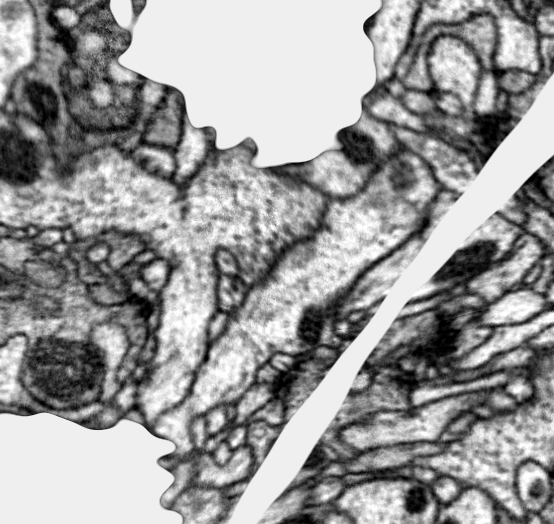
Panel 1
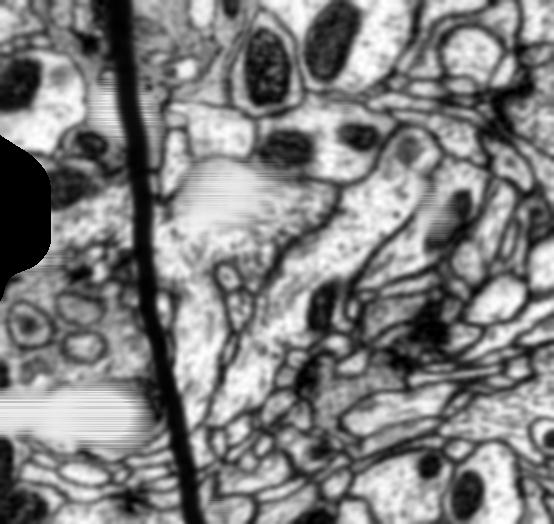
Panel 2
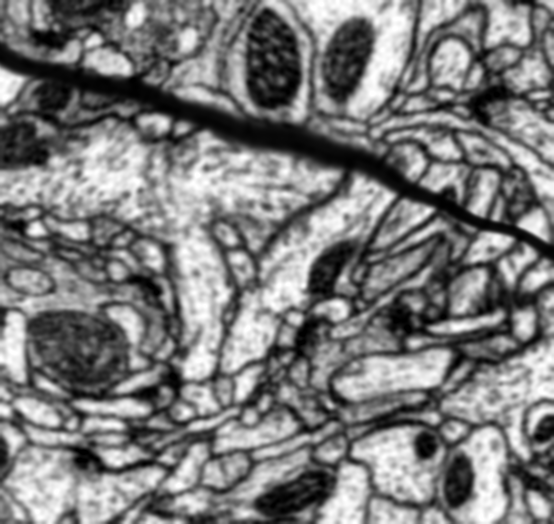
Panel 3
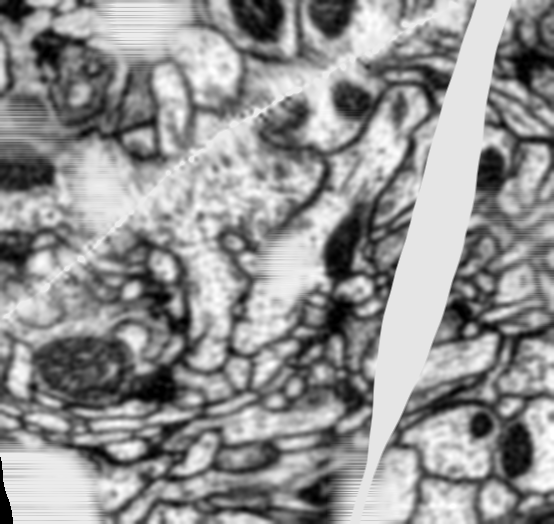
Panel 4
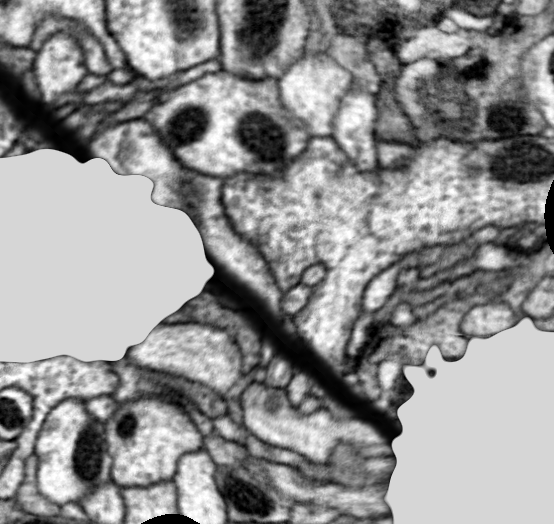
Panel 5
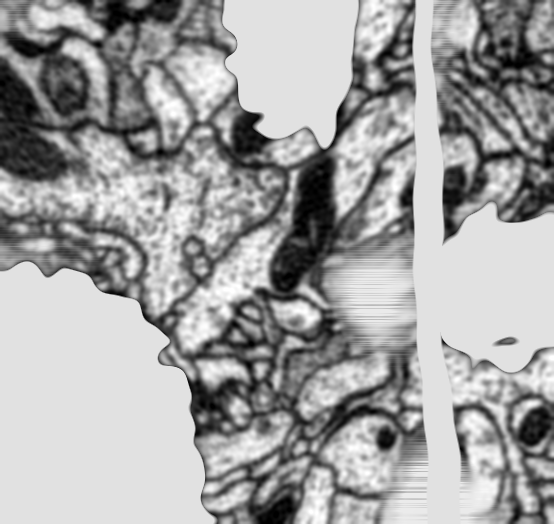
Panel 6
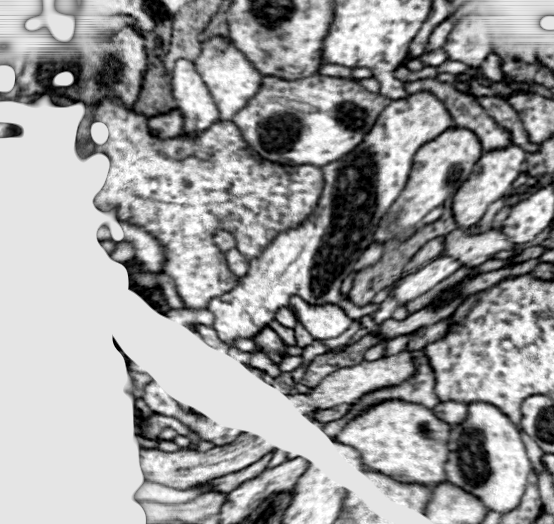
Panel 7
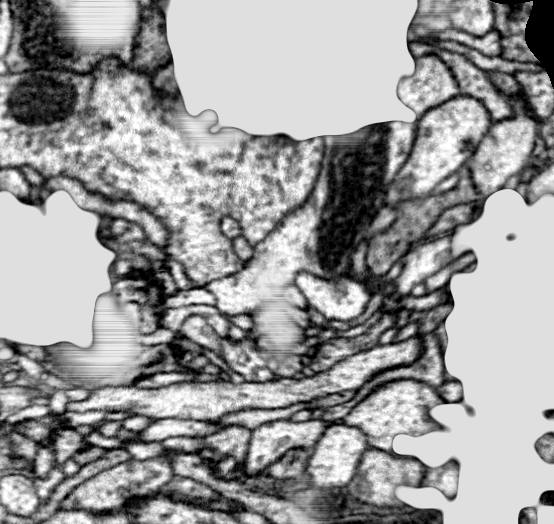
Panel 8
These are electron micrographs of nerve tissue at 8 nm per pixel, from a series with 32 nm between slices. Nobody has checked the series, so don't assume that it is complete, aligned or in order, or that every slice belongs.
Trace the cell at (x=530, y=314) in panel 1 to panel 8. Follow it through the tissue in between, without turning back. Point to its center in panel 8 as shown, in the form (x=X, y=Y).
(x=423, y=260)

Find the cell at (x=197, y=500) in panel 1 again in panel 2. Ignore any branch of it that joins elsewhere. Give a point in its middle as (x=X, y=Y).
(x=221, y=520)

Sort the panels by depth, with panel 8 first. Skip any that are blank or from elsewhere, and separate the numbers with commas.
8, 7, 6, 5, 4, 3, 2, 1

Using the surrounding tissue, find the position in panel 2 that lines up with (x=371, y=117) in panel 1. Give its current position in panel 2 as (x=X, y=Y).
(x=371, y=109)

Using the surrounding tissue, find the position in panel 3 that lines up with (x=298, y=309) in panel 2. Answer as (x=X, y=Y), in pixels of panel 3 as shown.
(x=300, y=274)

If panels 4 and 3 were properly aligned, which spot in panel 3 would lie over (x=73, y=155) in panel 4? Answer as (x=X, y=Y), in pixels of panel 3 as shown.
(x=80, y=137)

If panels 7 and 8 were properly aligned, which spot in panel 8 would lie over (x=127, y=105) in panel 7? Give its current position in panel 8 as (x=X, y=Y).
(x=124, y=68)

